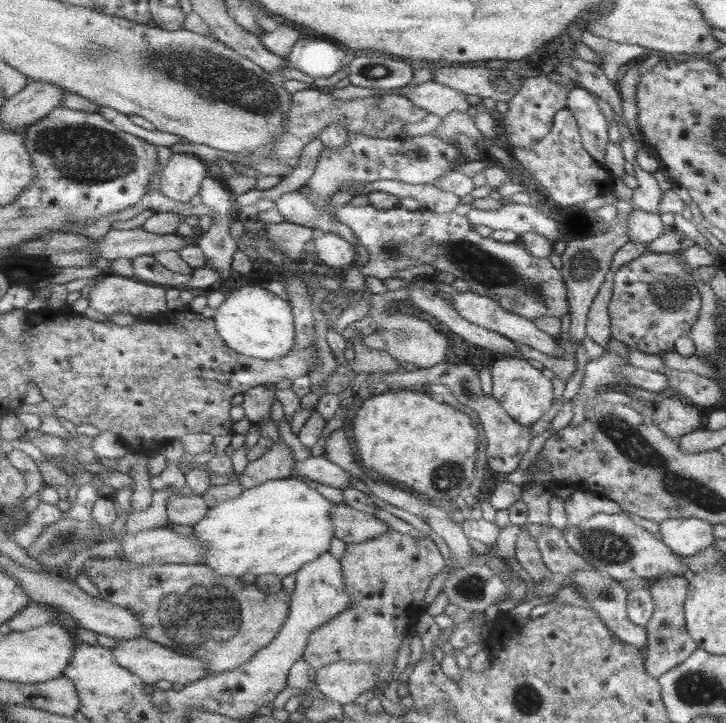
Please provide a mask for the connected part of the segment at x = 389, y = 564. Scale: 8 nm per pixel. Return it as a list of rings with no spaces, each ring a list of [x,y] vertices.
[[[392,529],[388,534],[373,538],[368,542],[347,543],[347,549],[341,561],[348,592],[353,596],[351,607],[332,622],[312,633],[305,658],[312,663],[312,667],[317,671],[340,661],[370,663],[380,672],[381,682],[387,683],[392,680],[390,674],[396,668],[398,652],[400,652],[406,636],[412,630],[414,618],[418,622],[418,616],[426,613],[422,602],[424,602],[432,582],[436,580],[436,576],[446,568],[446,560],[442,556],[438,544],[431,537],[419,539],[408,533]]]

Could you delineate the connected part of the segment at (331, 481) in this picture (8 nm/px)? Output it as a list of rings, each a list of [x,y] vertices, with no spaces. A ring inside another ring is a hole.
[[[327,456],[308,457],[305,461],[296,464],[297,474],[328,486],[352,488],[353,474],[343,466],[332,462]]]

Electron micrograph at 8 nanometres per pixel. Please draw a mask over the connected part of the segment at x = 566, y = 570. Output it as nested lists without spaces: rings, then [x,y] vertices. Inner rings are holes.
[[[548,524],[537,538],[537,545],[550,572],[570,575],[575,570],[591,570],[593,566],[582,558],[565,539],[563,530]]]

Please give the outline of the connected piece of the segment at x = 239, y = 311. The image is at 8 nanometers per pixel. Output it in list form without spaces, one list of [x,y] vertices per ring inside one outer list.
[[[239,286],[227,296],[214,317],[219,332],[236,352],[261,360],[284,359],[297,346],[295,310],[289,301],[262,286]]]

